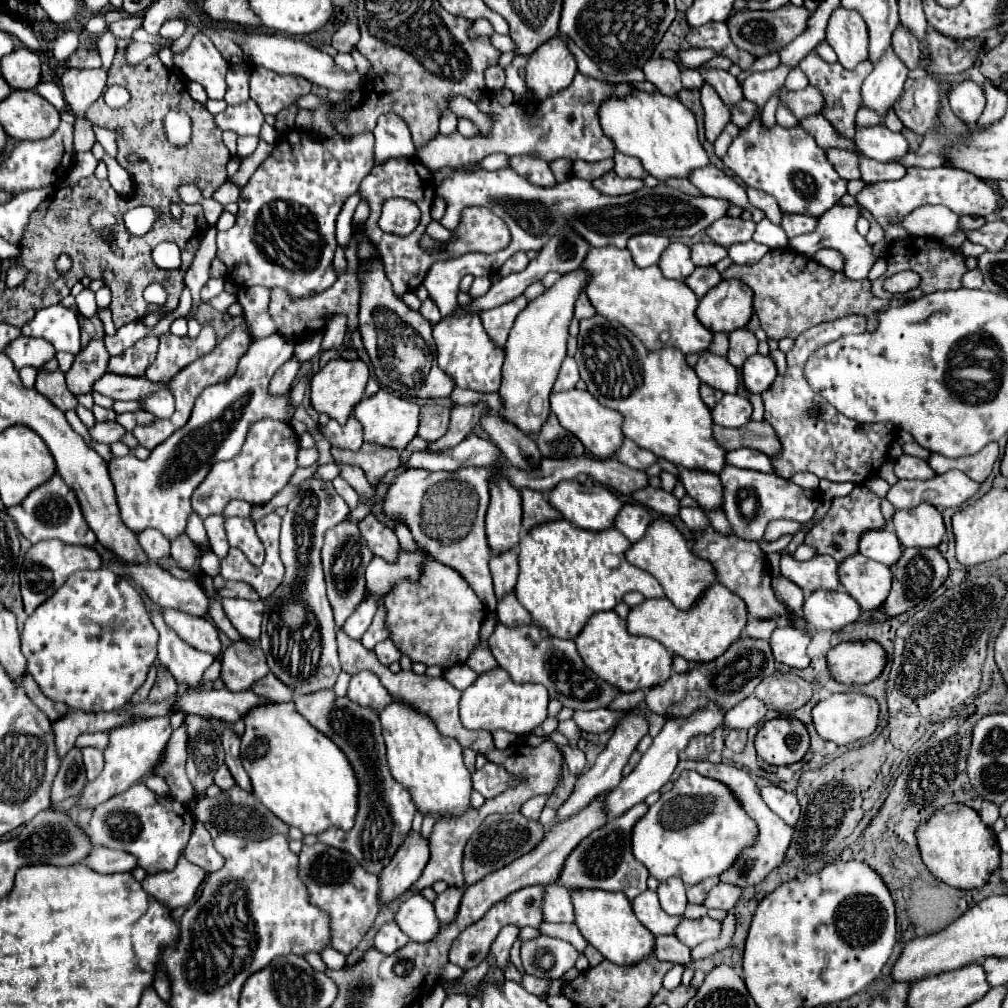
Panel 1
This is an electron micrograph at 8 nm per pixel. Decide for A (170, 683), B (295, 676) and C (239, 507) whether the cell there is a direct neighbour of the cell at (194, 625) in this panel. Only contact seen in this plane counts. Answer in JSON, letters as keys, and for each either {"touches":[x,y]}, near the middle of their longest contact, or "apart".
{"A":"apart","B":"apart","C":"apart"}

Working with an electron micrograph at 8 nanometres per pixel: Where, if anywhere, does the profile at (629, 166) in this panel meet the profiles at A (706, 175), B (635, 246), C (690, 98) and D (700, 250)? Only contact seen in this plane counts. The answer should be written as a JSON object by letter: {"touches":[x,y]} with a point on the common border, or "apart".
{"A":"apart","B":"apart","C":"apart","D":"apart"}

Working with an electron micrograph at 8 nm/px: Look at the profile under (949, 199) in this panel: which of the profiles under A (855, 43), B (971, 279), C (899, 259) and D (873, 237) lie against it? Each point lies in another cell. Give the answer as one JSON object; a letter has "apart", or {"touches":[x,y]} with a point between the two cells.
{"A":"apart","B":"apart","C":{"touches":[899,239]},"D":{"touches":[876,221]}}

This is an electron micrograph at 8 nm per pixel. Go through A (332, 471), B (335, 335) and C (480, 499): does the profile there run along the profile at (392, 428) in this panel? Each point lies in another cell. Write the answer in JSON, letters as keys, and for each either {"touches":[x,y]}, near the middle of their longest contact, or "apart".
{"A":"apart","B":"apart","C":"apart"}

